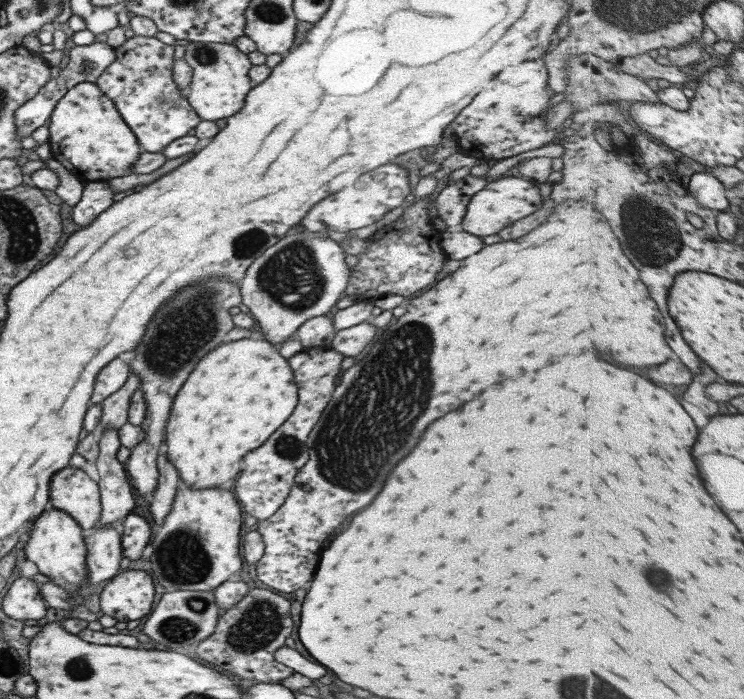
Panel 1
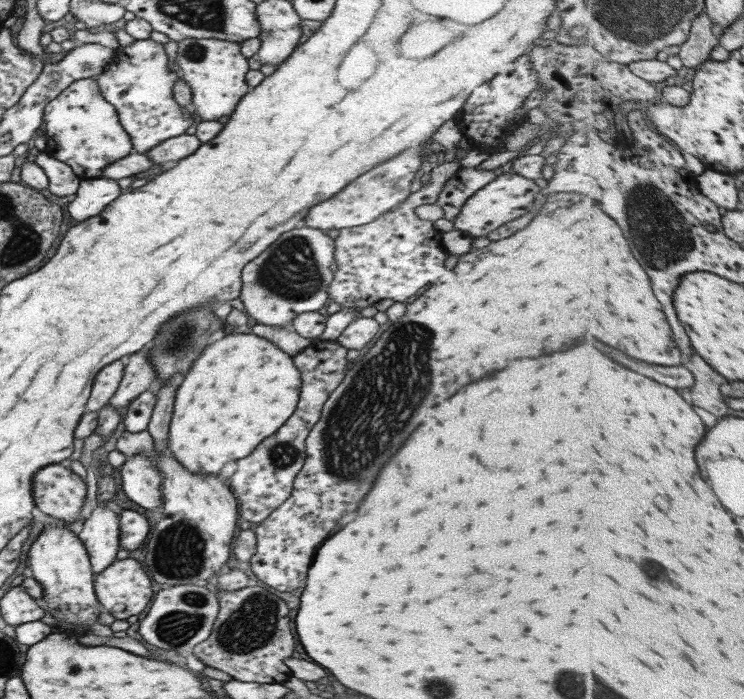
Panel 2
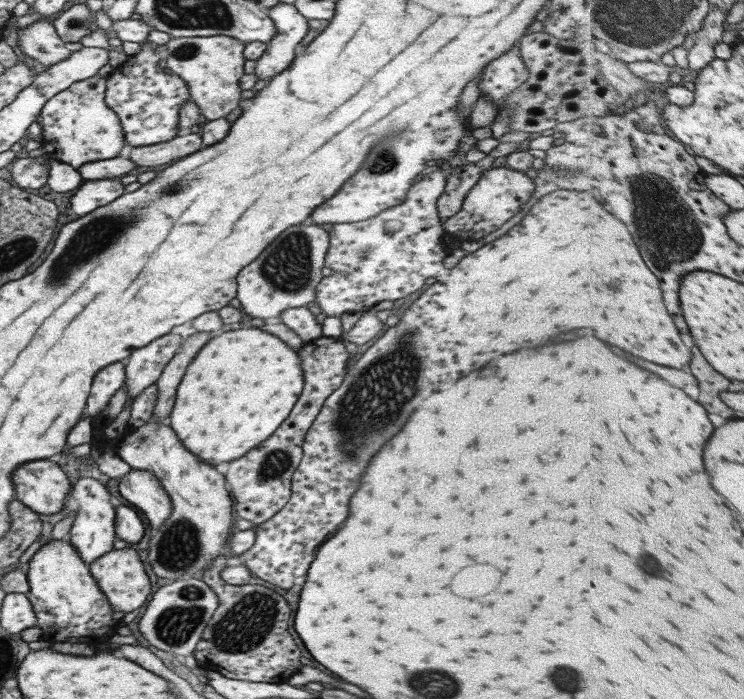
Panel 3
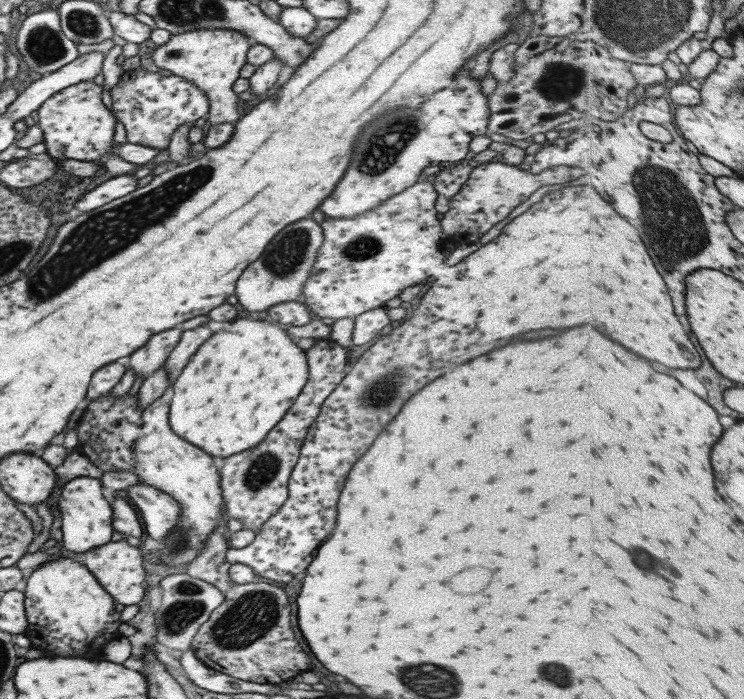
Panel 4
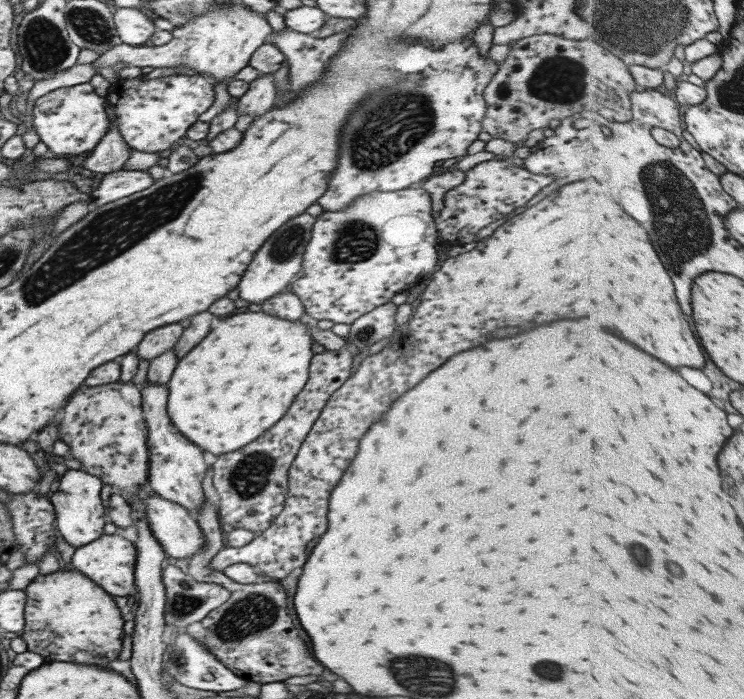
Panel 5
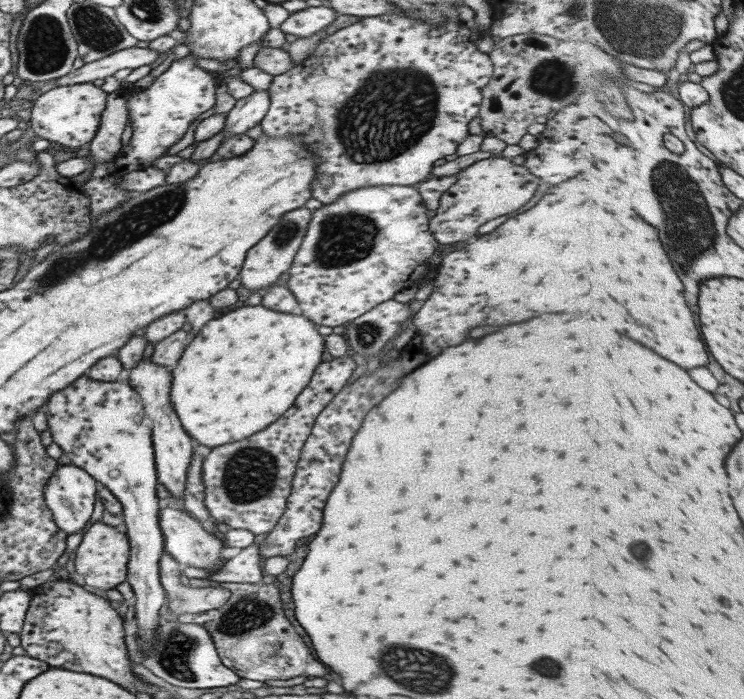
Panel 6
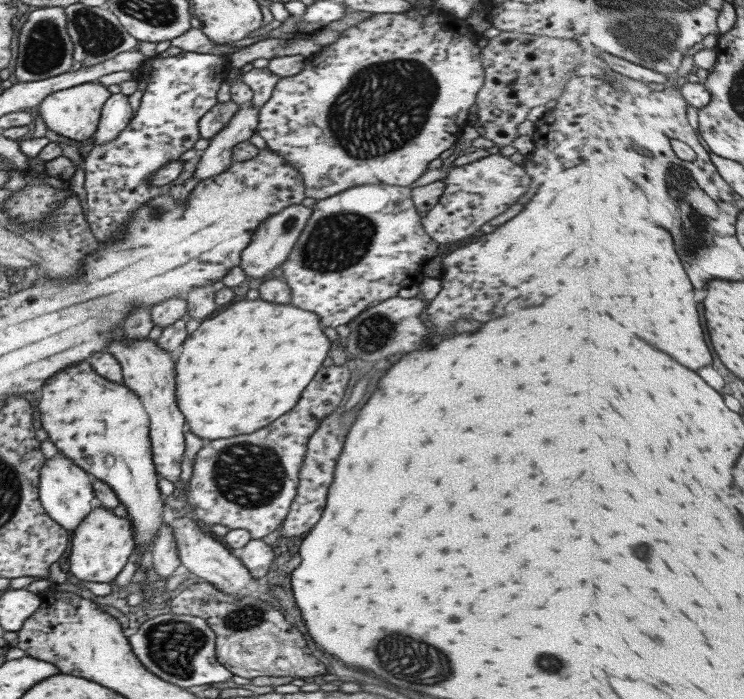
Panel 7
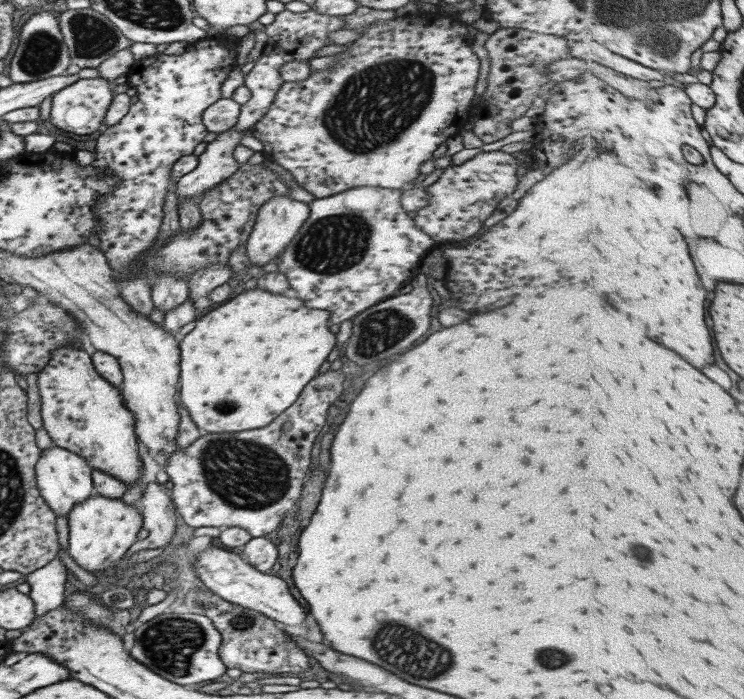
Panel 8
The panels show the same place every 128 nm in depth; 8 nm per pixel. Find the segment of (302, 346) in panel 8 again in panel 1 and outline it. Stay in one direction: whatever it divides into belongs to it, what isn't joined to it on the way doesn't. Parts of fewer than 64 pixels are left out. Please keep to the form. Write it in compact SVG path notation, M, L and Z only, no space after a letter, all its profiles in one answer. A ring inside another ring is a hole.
M251 338L227 342L211 350L197 362L171 402L163 432L167 460L175 467L180 480L193 490L228 487L241 472L241 458L261 446L295 408L297 388L287 359L279 354L277 346L263 338Z

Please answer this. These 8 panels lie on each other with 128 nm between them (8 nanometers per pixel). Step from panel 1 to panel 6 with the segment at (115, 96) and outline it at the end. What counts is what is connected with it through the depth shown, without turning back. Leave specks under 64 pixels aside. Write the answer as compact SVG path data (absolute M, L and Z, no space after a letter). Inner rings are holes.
M189 54L181 60L173 60L169 68L154 78L147 88L120 87L132 133L127 146L122 147L123 154L117 164L127 173L152 167L153 161L185 134L189 124L213 106L215 87L221 80L215 73L194 66L193 60L195 58Z

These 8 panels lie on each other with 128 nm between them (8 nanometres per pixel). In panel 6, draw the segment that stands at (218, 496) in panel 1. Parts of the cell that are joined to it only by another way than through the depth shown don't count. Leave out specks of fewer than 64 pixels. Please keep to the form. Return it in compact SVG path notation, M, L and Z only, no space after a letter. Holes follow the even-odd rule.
M141 358L133 368L124 374L129 385L141 398L143 410L151 424L151 442L154 454L154 464L157 482L165 487L170 496L183 497L185 478L193 454L195 442L187 436L180 424L180 420L169 402L169 387L171 387L171 374L165 366L153 364L151 358Z

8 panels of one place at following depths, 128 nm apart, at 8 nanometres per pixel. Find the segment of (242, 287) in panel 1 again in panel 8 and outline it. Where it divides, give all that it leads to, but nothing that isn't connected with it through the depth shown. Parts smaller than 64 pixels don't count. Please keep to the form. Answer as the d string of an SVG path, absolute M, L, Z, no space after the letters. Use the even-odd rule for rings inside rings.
M273 196L273 198L265 200L257 210L255 222L246 240L245 256L249 260L248 267L260 267L267 262L274 261L297 234L297 230L300 229L308 214L307 203L293 200L287 196Z

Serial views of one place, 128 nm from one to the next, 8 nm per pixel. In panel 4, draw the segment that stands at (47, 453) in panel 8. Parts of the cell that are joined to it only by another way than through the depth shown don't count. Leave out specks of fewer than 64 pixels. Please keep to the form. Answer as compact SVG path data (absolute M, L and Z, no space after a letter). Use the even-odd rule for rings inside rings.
M81 476L67 481L60 491L58 508L63 533L61 544L67 551L83 554L110 541L114 533L111 525L112 508L110 502L103 497L98 479Z

